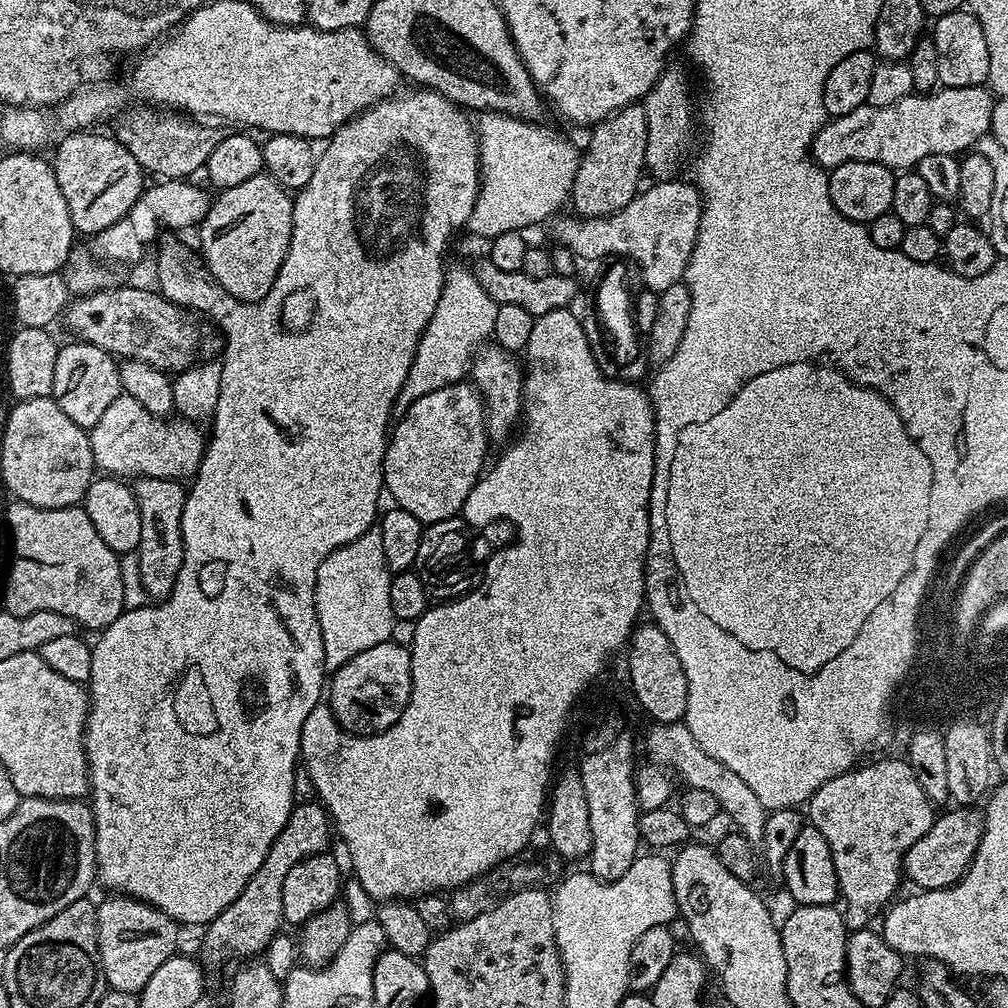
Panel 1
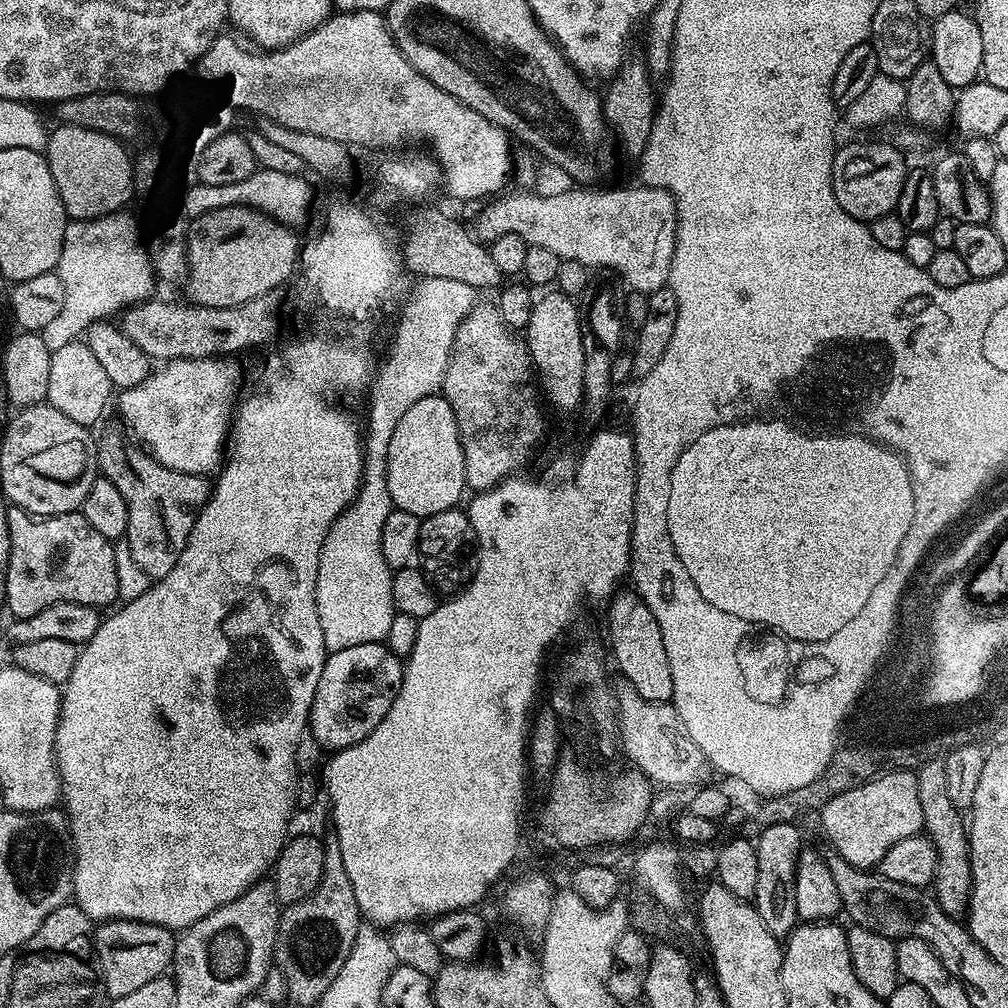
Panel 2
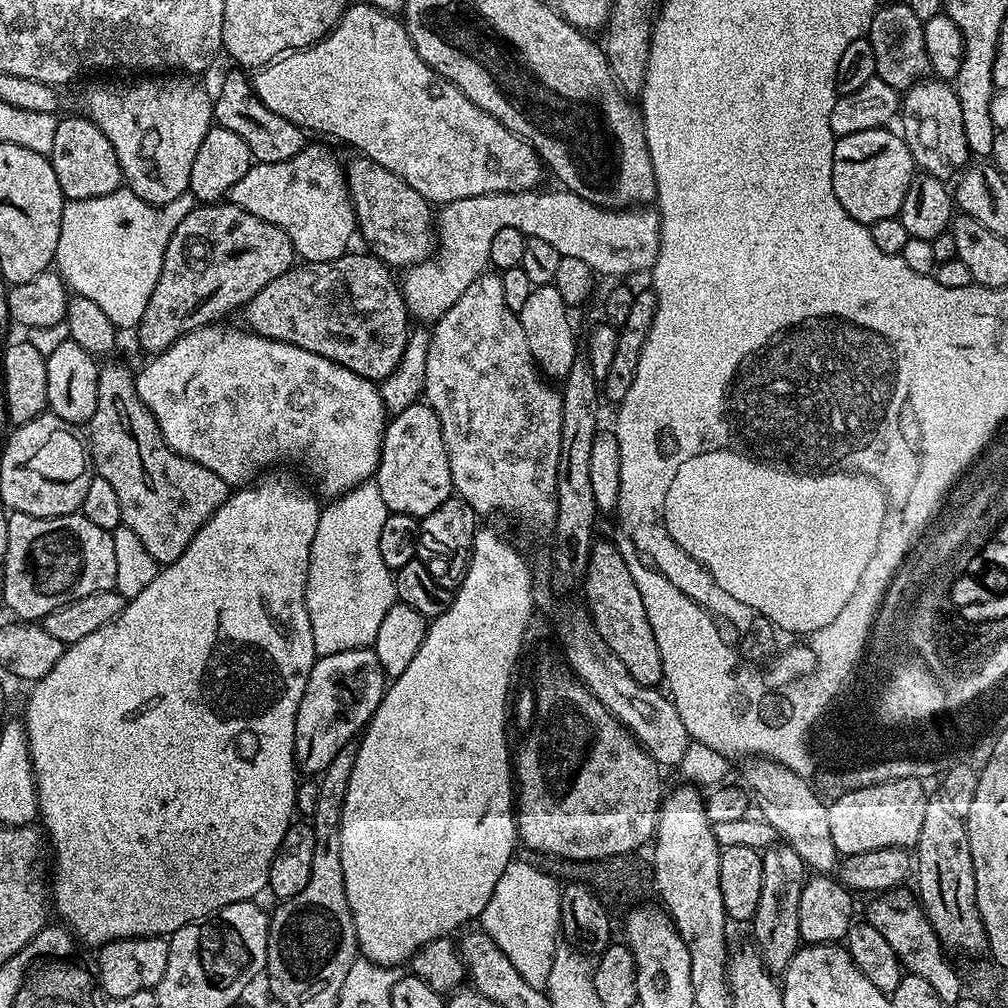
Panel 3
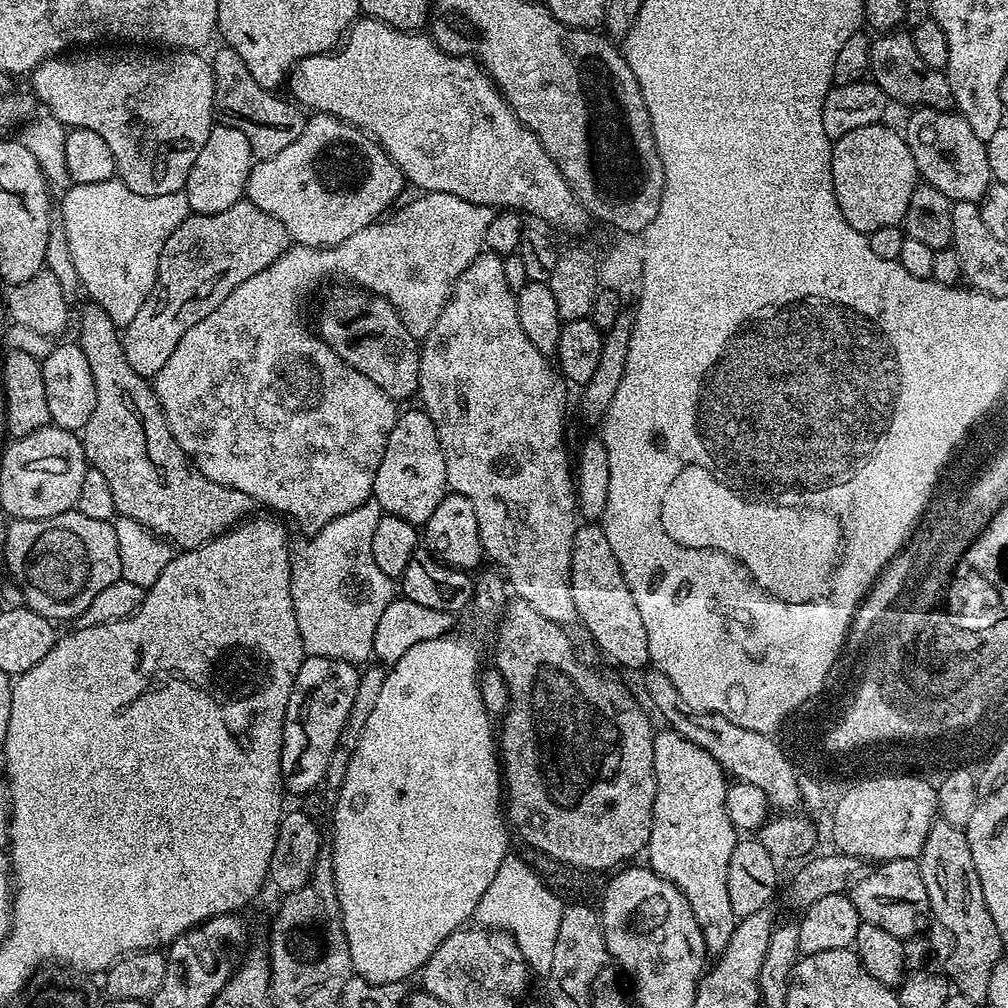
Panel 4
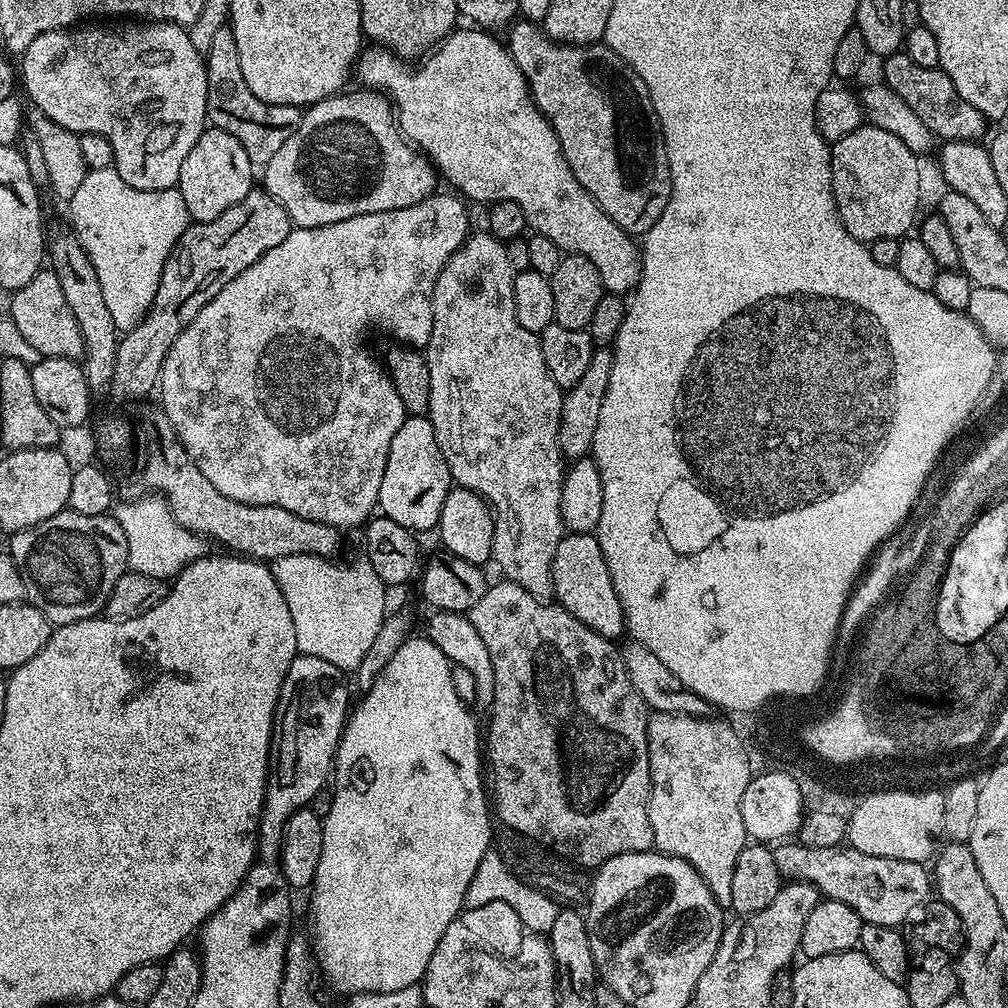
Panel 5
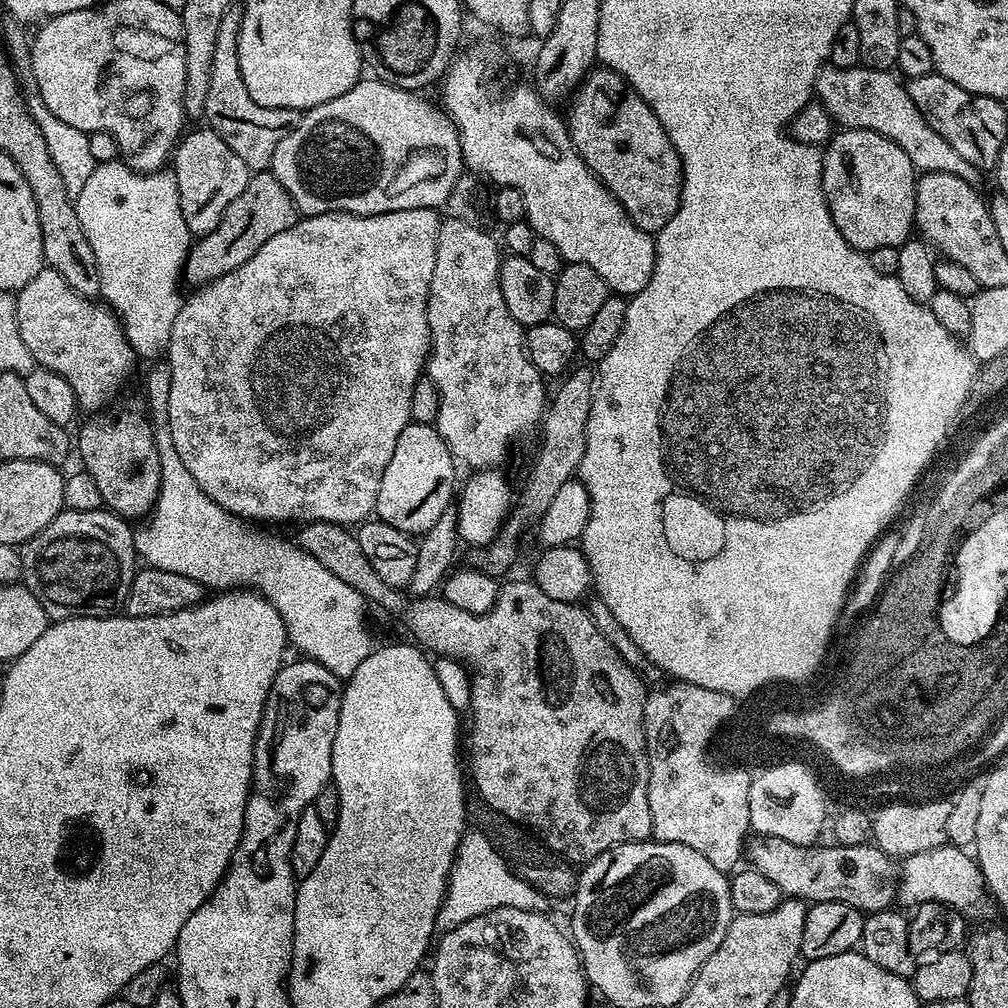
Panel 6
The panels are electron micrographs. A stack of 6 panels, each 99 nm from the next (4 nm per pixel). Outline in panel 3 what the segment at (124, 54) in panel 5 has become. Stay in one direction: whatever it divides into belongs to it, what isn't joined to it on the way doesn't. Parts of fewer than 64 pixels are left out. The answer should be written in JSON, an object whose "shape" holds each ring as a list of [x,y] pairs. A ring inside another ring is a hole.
{"shape":[[[148,74],[143,78],[132,78],[129,84],[92,84],[84,92],[84,108],[83,115],[94,122],[94,126],[98,126],[98,130],[102,130],[102,134],[106,134],[106,138],[110,138],[110,144],[114,146],[114,154],[118,154],[118,166],[123,183],[134,194],[138,194],[138,198],[142,198],[147,204],[163,206],[174,202],[174,198],[181,196],[183,192],[188,191],[188,183],[190,182],[190,170],[194,166],[194,158],[198,158],[198,146],[202,146],[202,138],[206,138],[208,129],[214,124],[214,96],[210,91],[207,92],[202,85],[199,84],[197,77],[192,74]]]}

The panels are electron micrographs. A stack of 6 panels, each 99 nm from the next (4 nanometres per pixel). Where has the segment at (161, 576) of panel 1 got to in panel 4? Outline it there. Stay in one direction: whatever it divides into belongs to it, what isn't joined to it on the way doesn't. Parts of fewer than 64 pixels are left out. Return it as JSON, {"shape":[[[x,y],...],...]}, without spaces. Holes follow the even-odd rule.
{"shape":[[[88,302],[81,310],[78,343],[82,354],[86,354],[90,375],[94,377],[96,399],[94,414],[90,414],[90,422],[86,422],[82,429],[84,457],[90,467],[105,476],[110,491],[114,493],[114,506],[119,515],[134,518],[143,528],[167,540],[177,549],[187,550],[202,546],[215,536],[221,536],[223,532],[229,532],[241,520],[249,519],[257,511],[258,505],[250,498],[250,494],[242,494],[242,490],[210,482],[206,474],[194,467],[182,446],[178,446],[156,397],[155,387],[145,377],[130,370],[130,364],[126,362],[121,329],[112,321],[110,314],[106,314],[102,305]]]}

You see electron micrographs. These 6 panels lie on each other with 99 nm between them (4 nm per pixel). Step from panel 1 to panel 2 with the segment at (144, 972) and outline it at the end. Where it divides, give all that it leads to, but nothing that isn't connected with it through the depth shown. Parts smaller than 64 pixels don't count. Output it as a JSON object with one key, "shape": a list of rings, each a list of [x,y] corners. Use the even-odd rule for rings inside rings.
{"shape":[[[105,920],[95,929],[94,943],[96,945],[96,958],[100,962],[100,976],[104,979],[105,993],[112,1000],[122,998],[126,994],[146,986],[154,978],[165,975],[172,968],[172,960],[176,956],[176,941],[173,929],[163,928],[150,922],[137,920]]]}

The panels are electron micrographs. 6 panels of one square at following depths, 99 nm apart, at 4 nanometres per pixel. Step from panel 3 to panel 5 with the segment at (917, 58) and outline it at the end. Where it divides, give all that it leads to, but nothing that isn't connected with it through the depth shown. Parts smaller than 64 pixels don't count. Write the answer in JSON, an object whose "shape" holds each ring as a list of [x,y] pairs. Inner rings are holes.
{"shape":[[[903,50],[892,56],[883,57],[882,64],[884,64],[883,83],[887,84],[890,90],[894,90],[894,94],[898,94],[898,98],[902,98],[902,102],[906,102],[906,106],[910,106],[910,110],[914,110],[914,114],[922,118],[922,122],[926,122],[933,137],[944,142],[981,139],[980,135],[986,127],[983,114],[974,110],[974,106],[970,106],[970,102],[966,102],[966,98],[962,98],[962,94],[954,90],[954,82],[950,82],[950,78],[940,67],[918,66],[918,62],[911,60]]]}

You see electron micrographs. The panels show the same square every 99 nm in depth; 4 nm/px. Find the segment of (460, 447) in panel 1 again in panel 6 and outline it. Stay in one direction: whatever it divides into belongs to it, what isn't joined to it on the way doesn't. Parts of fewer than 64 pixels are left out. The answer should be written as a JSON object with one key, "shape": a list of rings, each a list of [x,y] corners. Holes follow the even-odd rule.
{"shape":[[[409,422],[406,430],[398,434],[394,454],[390,454],[390,462],[386,465],[386,474],[382,474],[375,515],[409,534],[422,534],[430,530],[430,526],[442,518],[442,510],[453,503],[458,488],[456,471],[458,465],[440,431],[431,424]]]}

